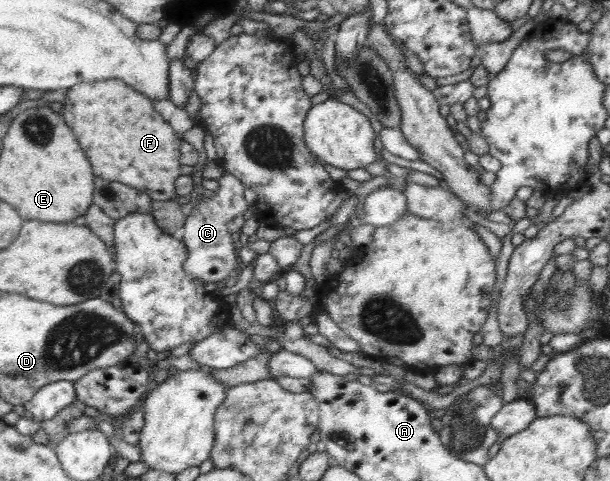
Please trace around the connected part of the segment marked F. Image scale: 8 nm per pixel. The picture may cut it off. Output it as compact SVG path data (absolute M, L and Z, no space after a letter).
M120 79L84 81L67 90L63 107L61 114L64 122L71 129L75 123L75 137L85 151L89 163L93 165L93 173L97 177L130 185L144 191L155 201L167 201L175 197L175 182L181 175L179 156L182 138L163 121L150 98Z

